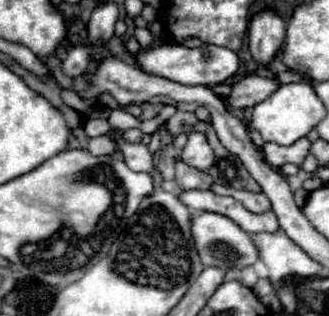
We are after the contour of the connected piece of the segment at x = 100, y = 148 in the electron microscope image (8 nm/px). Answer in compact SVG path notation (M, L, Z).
M100 135L100 137L90 139L88 151L92 155L114 155L118 153L118 145L114 145L114 141L110 141L108 135Z

